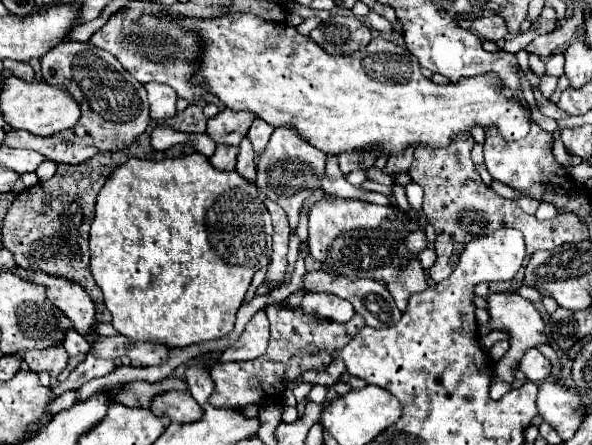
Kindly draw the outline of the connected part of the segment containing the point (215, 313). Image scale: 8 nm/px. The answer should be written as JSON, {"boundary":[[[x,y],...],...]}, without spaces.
{"boundary":[[[191,153],[179,159],[163,159],[163,161],[147,161],[147,159],[131,159],[119,169],[113,171],[113,175],[105,181],[103,189],[99,191],[97,205],[95,205],[95,219],[91,225],[91,237],[89,237],[89,247],[91,247],[91,273],[95,277],[95,283],[103,291],[105,307],[113,315],[113,327],[117,333],[137,339],[137,341],[149,341],[149,343],[159,343],[169,349],[173,347],[187,347],[211,339],[221,339],[233,331],[235,325],[235,313],[239,305],[243,303],[243,297],[247,293],[247,287],[253,279],[253,275],[261,269],[267,267],[271,261],[271,217],[269,211],[259,195],[259,189],[253,181],[247,181],[241,177],[237,171],[219,171],[213,169],[207,157],[201,153]]]}

